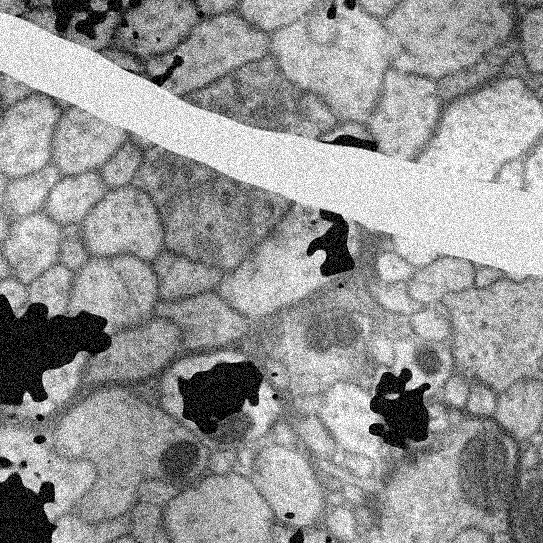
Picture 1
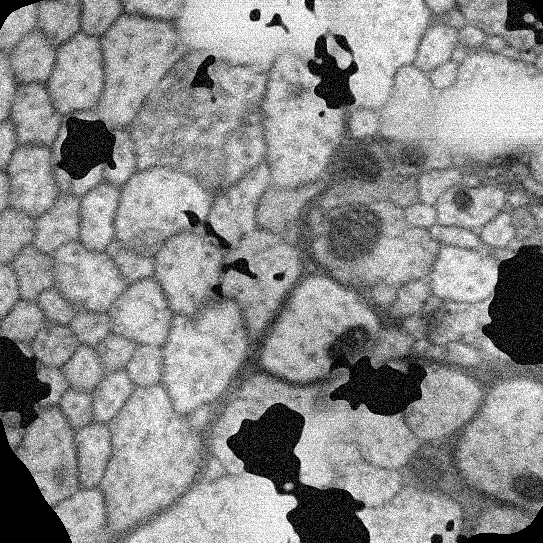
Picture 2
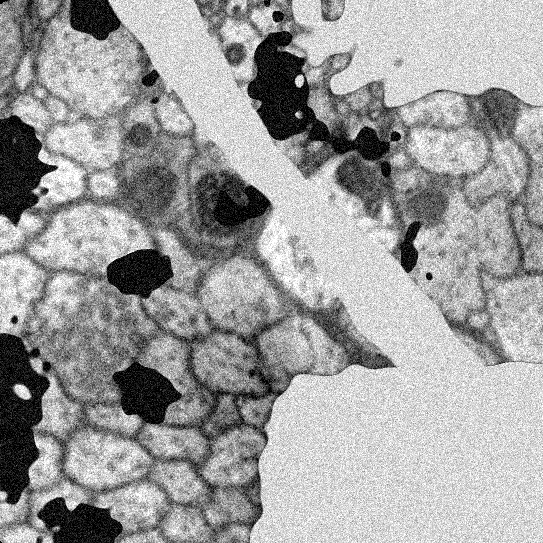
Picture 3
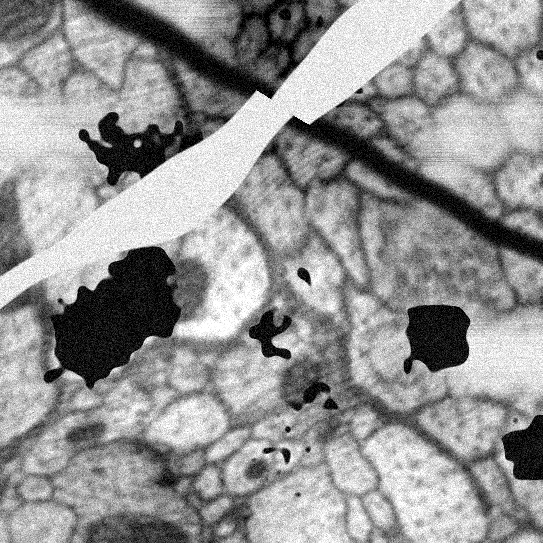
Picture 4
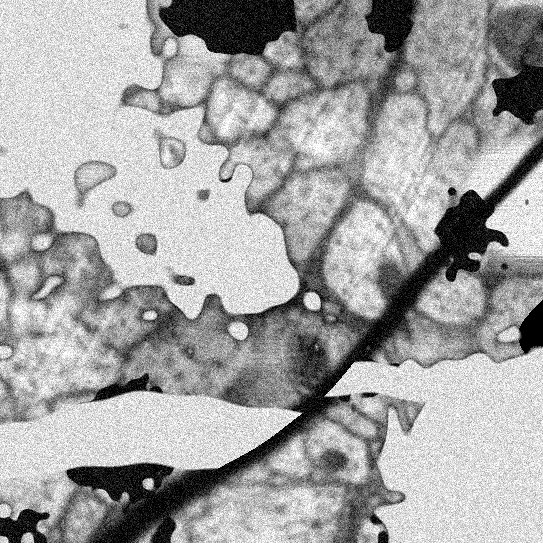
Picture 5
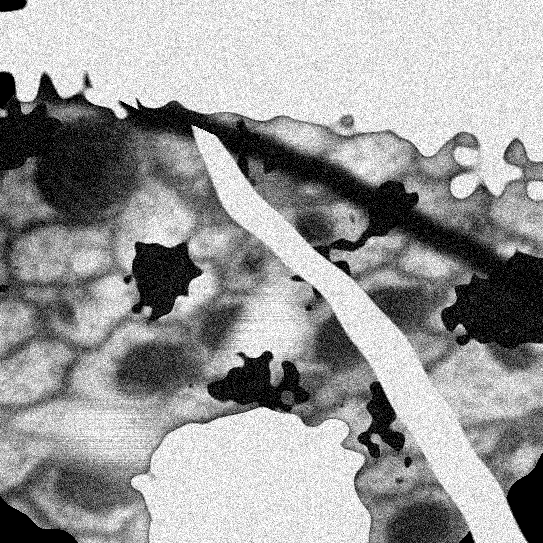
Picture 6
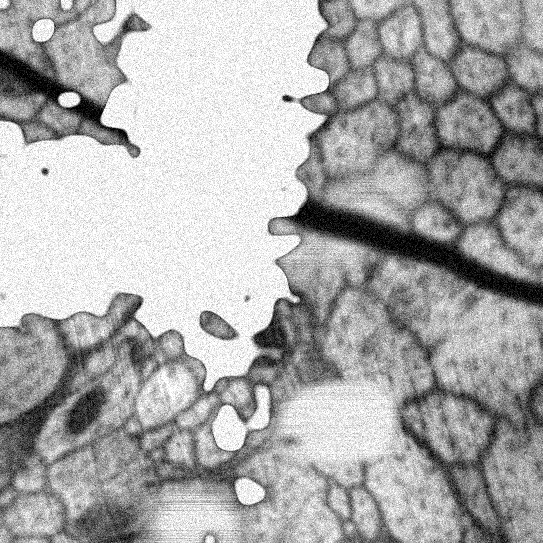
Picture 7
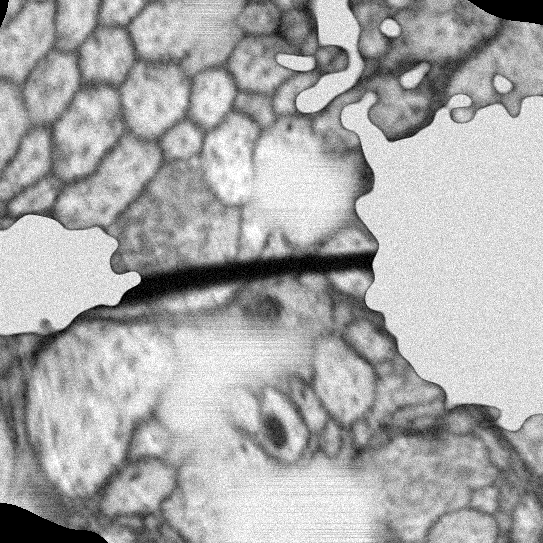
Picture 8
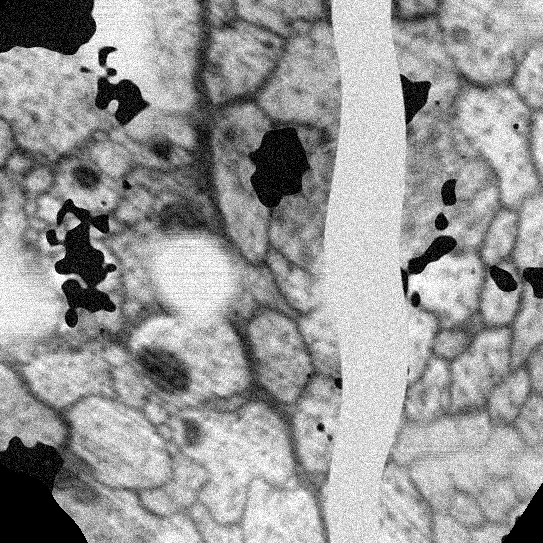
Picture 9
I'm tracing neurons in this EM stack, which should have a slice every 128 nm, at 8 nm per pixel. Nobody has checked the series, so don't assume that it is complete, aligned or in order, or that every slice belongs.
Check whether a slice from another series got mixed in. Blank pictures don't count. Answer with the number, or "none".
6

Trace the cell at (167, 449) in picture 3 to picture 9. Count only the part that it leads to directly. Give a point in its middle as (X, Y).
(502, 297)

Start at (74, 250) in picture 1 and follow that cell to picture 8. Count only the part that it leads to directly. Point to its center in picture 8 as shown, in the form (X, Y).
(260, 108)

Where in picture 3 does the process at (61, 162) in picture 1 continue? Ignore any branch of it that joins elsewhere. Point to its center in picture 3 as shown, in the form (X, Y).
(101, 461)

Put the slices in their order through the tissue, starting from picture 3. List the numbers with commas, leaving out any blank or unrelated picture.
3, 2, 7, 5, 4, 9, 8, 1

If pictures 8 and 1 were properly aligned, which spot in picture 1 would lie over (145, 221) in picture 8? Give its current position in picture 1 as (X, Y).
(235, 93)

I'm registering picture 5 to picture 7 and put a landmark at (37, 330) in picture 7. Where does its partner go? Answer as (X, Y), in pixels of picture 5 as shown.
(509, 316)

